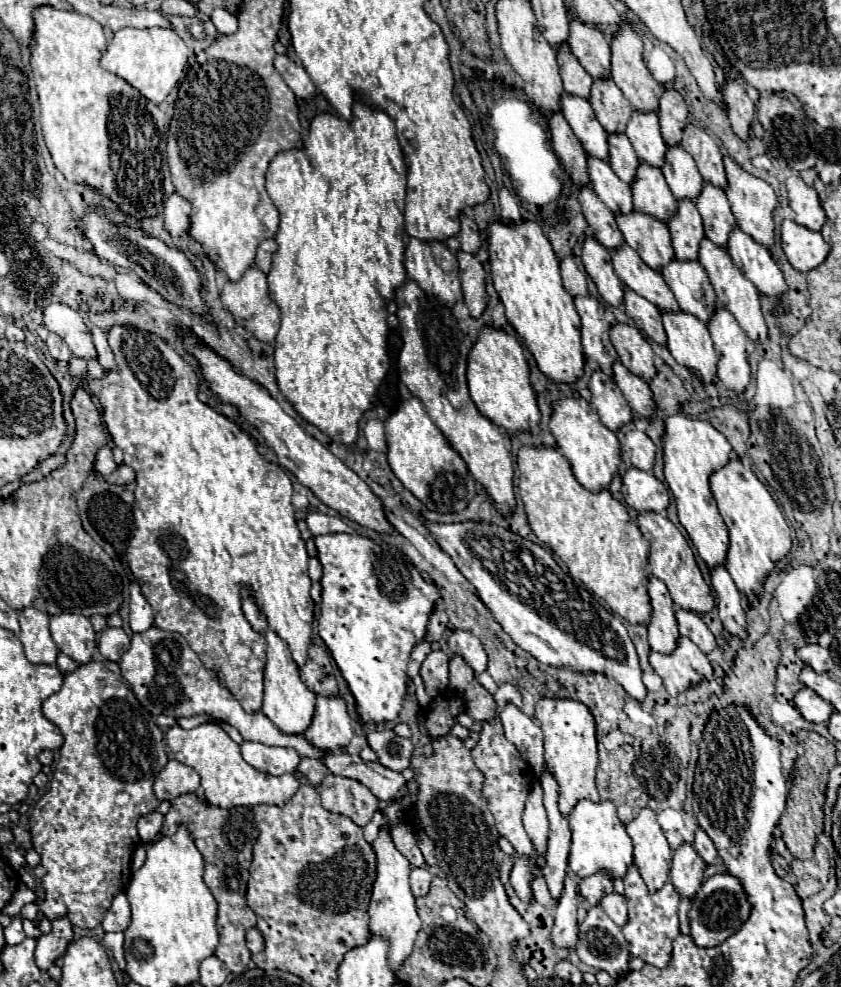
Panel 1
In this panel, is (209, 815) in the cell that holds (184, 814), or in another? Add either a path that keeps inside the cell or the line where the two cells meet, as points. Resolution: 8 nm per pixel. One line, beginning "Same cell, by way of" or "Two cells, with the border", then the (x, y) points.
Same cell, by way of (191, 816)

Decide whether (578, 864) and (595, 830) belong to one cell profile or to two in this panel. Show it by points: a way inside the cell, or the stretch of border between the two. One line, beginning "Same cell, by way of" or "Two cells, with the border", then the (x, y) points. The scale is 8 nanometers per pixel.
Same cell, by way of (593, 849)

